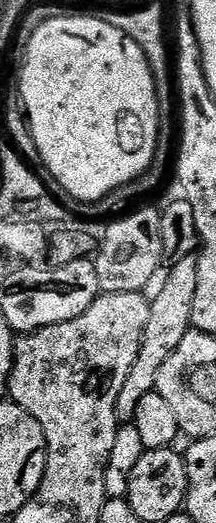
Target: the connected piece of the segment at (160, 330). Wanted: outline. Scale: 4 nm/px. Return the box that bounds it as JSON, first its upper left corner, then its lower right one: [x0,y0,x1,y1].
[119,255,198,421]

